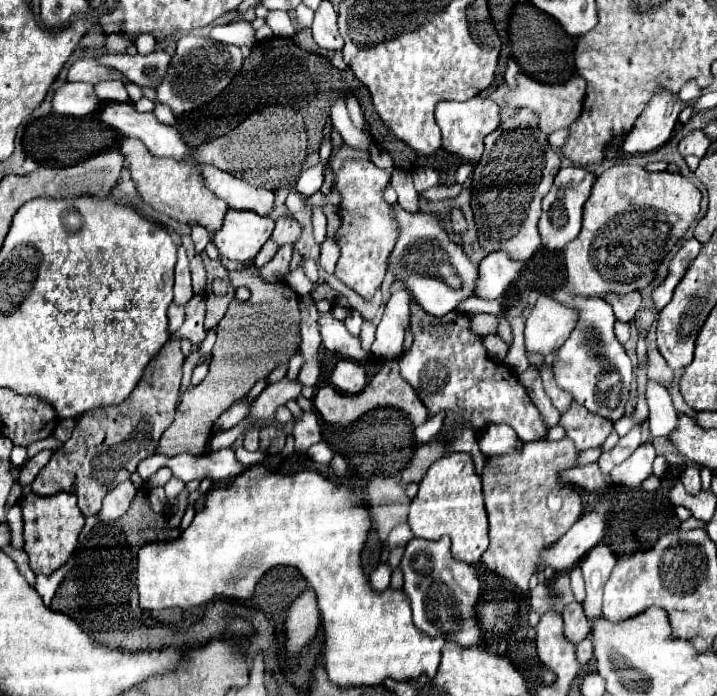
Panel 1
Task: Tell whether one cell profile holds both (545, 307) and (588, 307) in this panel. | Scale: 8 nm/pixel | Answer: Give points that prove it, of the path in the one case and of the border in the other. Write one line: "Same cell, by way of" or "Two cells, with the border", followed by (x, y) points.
Two cells, with the border (554, 296), (556, 300), (566, 303), (566, 306), (574, 307), (579, 312), (576, 327), (572, 330), (570, 337), (564, 342), (564, 345), (556, 351)

